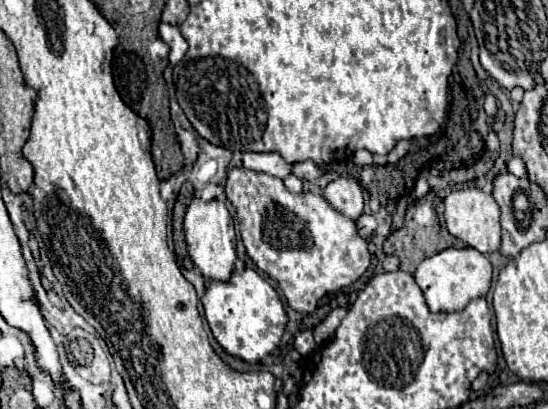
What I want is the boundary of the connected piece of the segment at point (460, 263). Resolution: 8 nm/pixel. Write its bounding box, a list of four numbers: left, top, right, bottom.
[415,248,491,312]

